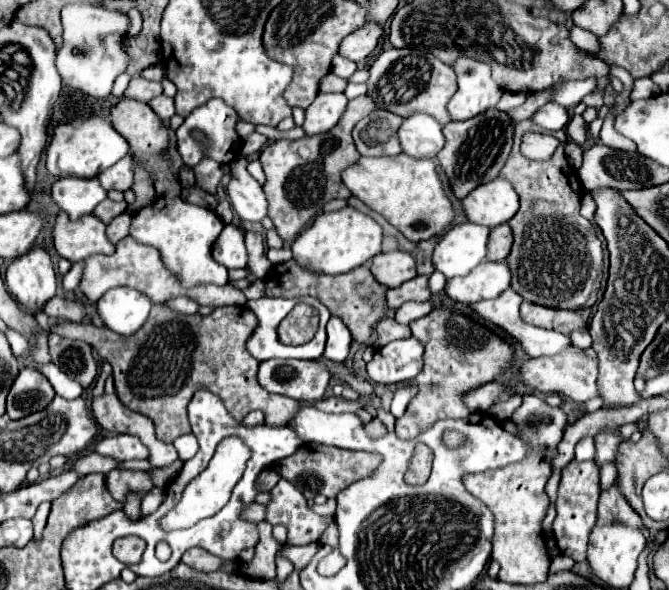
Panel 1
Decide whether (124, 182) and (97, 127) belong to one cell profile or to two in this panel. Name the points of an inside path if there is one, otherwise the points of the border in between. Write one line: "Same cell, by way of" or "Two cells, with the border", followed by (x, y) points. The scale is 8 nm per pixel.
Two cells, with the border (98, 177), (110, 166), (116, 164), (118, 160), (131, 153)

